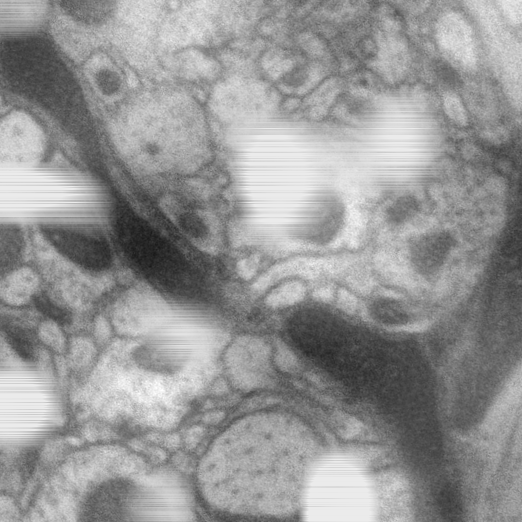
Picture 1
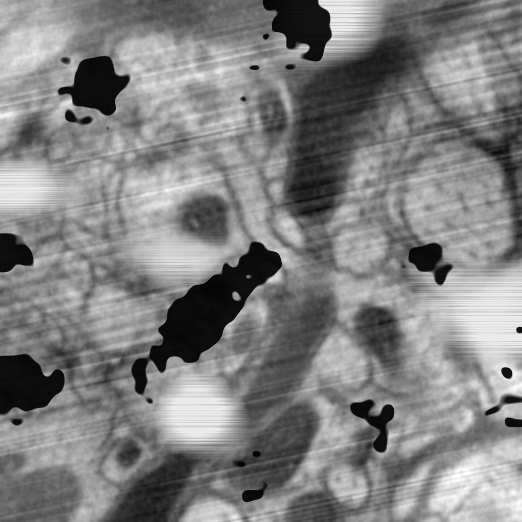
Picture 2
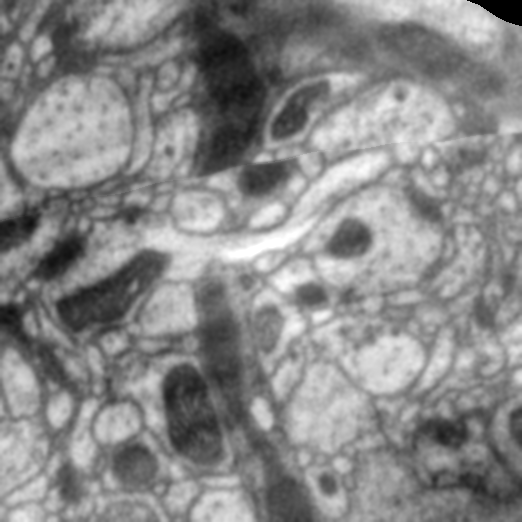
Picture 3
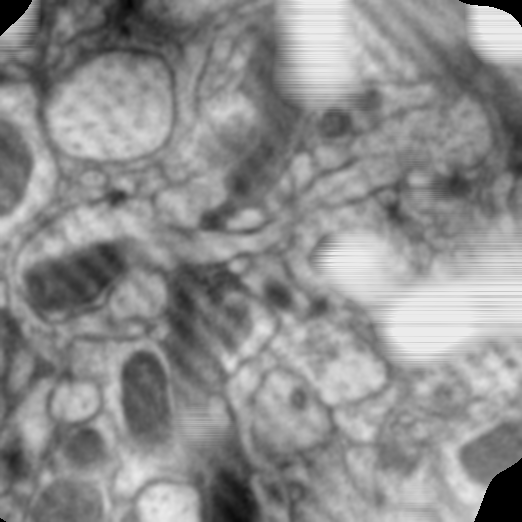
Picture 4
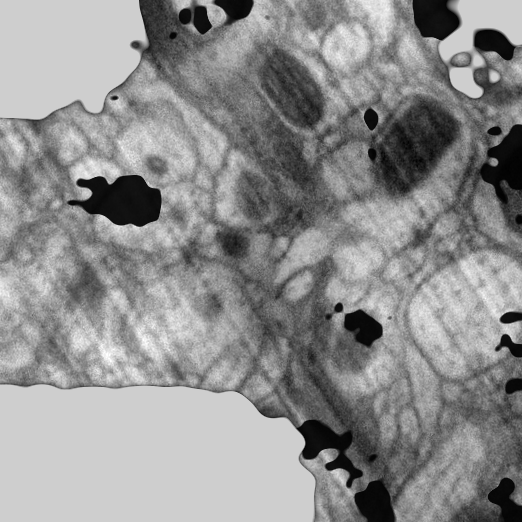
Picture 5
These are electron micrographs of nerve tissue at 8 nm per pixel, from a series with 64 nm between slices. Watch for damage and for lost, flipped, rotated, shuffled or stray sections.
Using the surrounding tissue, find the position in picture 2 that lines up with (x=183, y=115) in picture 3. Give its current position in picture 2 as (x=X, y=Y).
(x=370, y=145)

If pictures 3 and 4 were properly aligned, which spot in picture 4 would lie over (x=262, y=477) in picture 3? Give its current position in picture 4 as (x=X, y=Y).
(x=210, y=476)

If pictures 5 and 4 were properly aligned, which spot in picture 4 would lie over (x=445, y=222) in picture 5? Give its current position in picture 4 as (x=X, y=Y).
(x=84, y=197)

